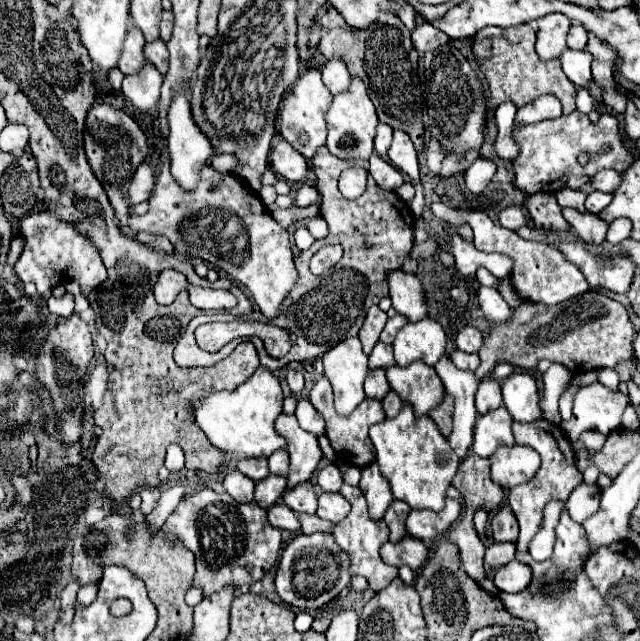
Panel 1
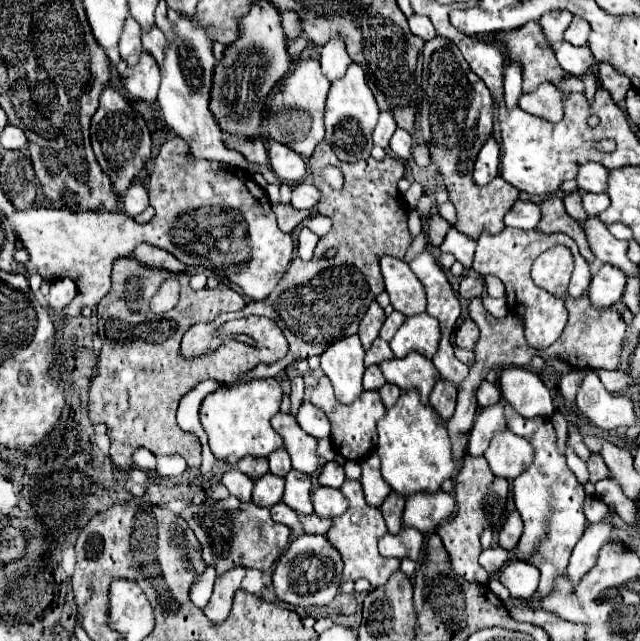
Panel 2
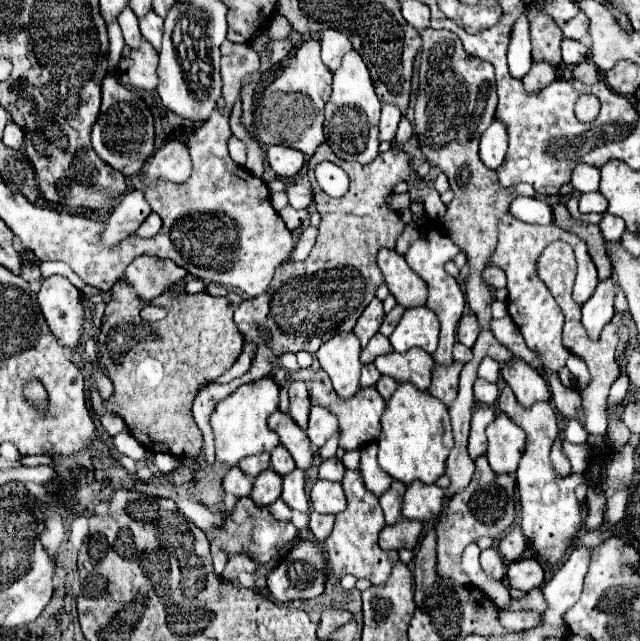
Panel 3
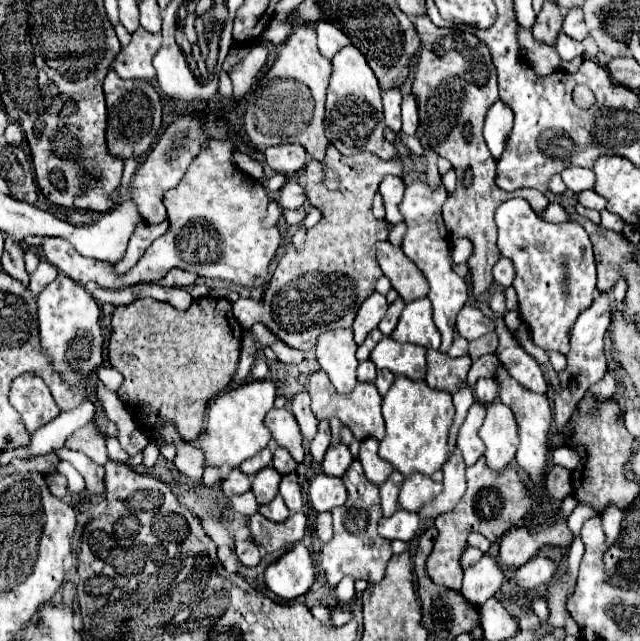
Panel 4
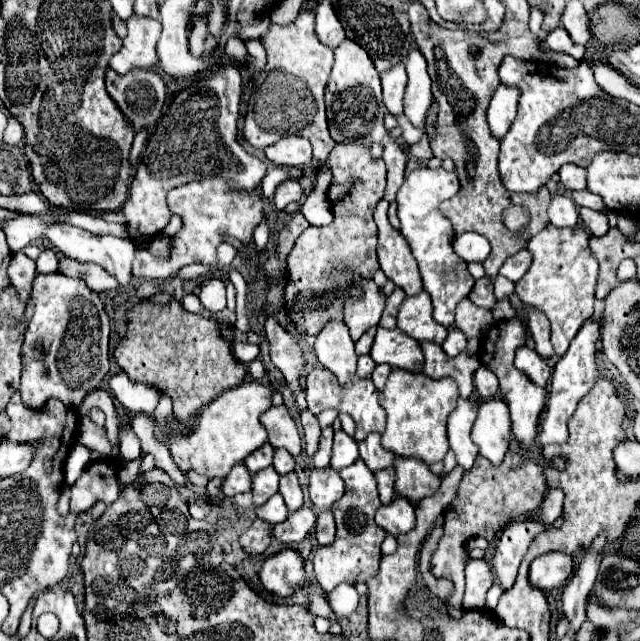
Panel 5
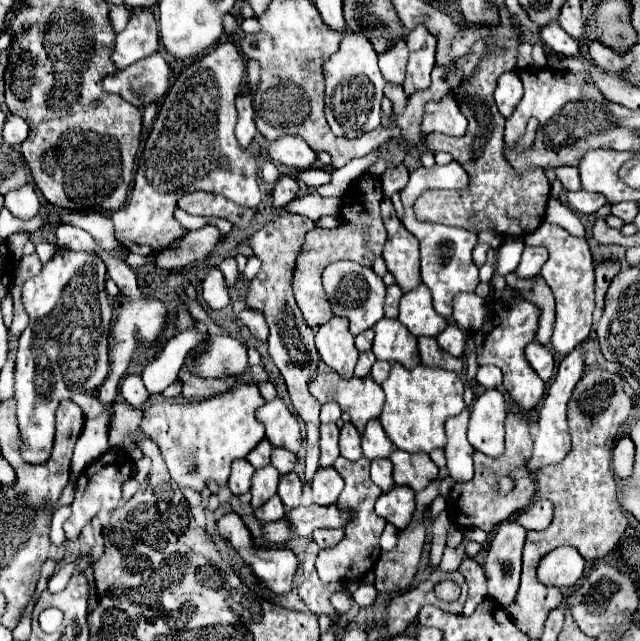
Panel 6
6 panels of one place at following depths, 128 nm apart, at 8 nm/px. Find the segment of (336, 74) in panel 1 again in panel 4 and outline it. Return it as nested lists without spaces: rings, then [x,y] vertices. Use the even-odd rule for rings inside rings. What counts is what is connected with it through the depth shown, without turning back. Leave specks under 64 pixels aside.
[[[320,20],[320,24],[316,24],[316,30],[318,30],[318,48],[322,56],[326,56],[328,60],[332,60],[340,48],[350,44],[348,36],[326,20]]]

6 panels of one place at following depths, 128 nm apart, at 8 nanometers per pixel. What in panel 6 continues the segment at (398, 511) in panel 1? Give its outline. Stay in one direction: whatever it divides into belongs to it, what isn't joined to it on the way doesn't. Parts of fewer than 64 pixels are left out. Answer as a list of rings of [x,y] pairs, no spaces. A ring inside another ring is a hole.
[[[372,460],[372,480],[382,488],[382,492],[388,492],[394,484],[392,480],[392,462],[386,460]]]

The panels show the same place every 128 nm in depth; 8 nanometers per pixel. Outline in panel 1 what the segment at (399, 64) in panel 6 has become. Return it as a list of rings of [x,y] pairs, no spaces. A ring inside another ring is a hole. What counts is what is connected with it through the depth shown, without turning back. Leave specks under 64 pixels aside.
[[[384,122],[378,124],[376,128],[376,138],[374,138],[374,150],[384,158],[388,160],[388,148],[390,148],[390,142],[392,142],[392,128]]]

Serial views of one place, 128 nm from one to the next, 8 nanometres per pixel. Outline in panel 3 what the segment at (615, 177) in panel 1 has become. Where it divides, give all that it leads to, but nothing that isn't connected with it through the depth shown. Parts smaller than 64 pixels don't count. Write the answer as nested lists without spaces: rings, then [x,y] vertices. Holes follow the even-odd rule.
[[[578,164],[572,172],[572,180],[570,184],[574,186],[576,192],[584,194],[584,192],[596,192],[598,190],[598,182],[600,182],[600,170],[588,164]]]

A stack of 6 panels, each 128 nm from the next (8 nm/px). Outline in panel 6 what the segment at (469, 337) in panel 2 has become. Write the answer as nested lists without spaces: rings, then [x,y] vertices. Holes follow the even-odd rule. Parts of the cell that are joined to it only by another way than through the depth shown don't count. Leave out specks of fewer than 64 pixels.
[[[460,292],[452,301],[452,316],[462,330],[474,332],[482,326],[486,316],[486,300],[474,292]]]

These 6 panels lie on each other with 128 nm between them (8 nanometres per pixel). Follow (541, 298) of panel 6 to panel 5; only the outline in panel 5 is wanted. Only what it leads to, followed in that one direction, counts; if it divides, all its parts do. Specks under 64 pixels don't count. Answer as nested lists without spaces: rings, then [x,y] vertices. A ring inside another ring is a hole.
[[[506,298],[506,300],[498,300],[498,302],[496,302],[492,314],[494,314],[496,320],[508,320],[508,318],[516,316],[516,308],[512,306],[510,298]],[[524,304],[524,314],[528,318],[528,330],[530,330],[530,336],[536,344],[534,346],[536,352],[546,360],[556,356],[552,350],[552,344],[550,344],[550,326],[548,326],[546,316],[542,312],[538,312],[538,308],[526,306],[526,304]]]

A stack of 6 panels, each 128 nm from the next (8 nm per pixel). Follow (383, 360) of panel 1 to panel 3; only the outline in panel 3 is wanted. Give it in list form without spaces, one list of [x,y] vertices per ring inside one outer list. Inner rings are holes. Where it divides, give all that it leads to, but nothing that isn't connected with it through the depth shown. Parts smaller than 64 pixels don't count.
[[[378,332],[378,334],[374,334],[374,338],[368,342],[368,346],[360,352],[360,362],[362,362],[362,364],[368,364],[368,362],[372,362],[376,356],[390,352],[390,348],[392,348],[392,346],[390,346],[390,340]]]

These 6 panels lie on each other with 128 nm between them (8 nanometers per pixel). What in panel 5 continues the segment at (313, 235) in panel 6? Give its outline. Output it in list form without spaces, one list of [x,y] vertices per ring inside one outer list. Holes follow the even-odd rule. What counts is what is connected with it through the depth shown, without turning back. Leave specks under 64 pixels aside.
[[[336,144],[330,158],[324,162],[332,174],[334,180],[328,188],[328,200],[332,204],[332,214],[334,222],[324,228],[306,228],[300,238],[294,244],[294,250],[288,256],[288,280],[286,280],[286,308],[290,314],[290,320],[296,324],[300,334],[312,336],[318,334],[326,322],[330,320],[342,320],[342,302],[340,296],[334,294],[334,290],[328,284],[328,276],[332,270],[340,268],[352,268],[358,276],[368,276],[372,278],[374,272],[378,270],[378,256],[376,256],[376,240],[378,240],[378,228],[374,222],[374,208],[376,204],[384,198],[384,188],[386,188],[386,166],[384,160],[372,160],[370,150],[362,144]]]

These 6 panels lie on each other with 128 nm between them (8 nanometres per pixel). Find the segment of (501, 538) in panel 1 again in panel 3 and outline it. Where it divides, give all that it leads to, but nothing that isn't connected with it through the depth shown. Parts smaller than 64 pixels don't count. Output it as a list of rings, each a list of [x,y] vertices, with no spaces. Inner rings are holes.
[[[516,528],[516,530],[508,532],[508,534],[500,540],[498,550],[500,550],[500,554],[502,554],[504,560],[516,562],[516,560],[520,560],[520,558],[524,556],[524,550],[526,550],[526,536],[522,534],[522,530]]]

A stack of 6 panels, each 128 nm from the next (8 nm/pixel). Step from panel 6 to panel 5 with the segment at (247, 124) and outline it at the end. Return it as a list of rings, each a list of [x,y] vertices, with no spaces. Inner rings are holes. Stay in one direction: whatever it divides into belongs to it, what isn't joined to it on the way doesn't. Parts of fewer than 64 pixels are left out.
[[[246,40],[246,48],[248,48],[248,54],[250,54],[250,58],[252,58],[252,78],[256,78],[256,74],[264,68],[264,64],[266,64],[266,52],[264,52],[264,48],[260,46],[260,42],[258,40]]]

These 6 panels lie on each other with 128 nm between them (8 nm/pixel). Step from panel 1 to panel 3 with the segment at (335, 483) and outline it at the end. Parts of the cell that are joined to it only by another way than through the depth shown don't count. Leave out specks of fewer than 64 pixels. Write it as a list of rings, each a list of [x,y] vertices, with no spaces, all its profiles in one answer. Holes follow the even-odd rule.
[[[332,456],[332,458],[328,458],[328,460],[322,460],[318,478],[322,478],[322,480],[332,480],[332,482],[340,482],[340,480],[344,478],[344,472],[346,472],[346,468],[344,468],[342,460],[338,460],[336,456]]]

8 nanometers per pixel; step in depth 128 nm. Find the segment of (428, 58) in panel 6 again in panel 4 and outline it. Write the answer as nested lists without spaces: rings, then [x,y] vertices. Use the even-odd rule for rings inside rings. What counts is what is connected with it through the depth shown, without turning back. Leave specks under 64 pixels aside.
[[[410,92],[402,100],[402,132],[416,134],[416,128],[418,128],[418,100]]]

